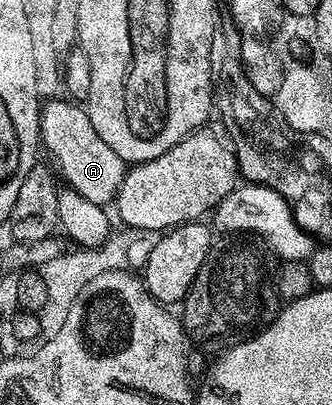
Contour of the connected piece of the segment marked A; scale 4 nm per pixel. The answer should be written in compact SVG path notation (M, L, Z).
M71 99L64 101L43 102L40 110L40 141L42 149L52 156L55 172L64 176L63 184L73 189L78 195L100 206L115 202L116 192L126 172L126 163L94 131L90 115L83 104Z

